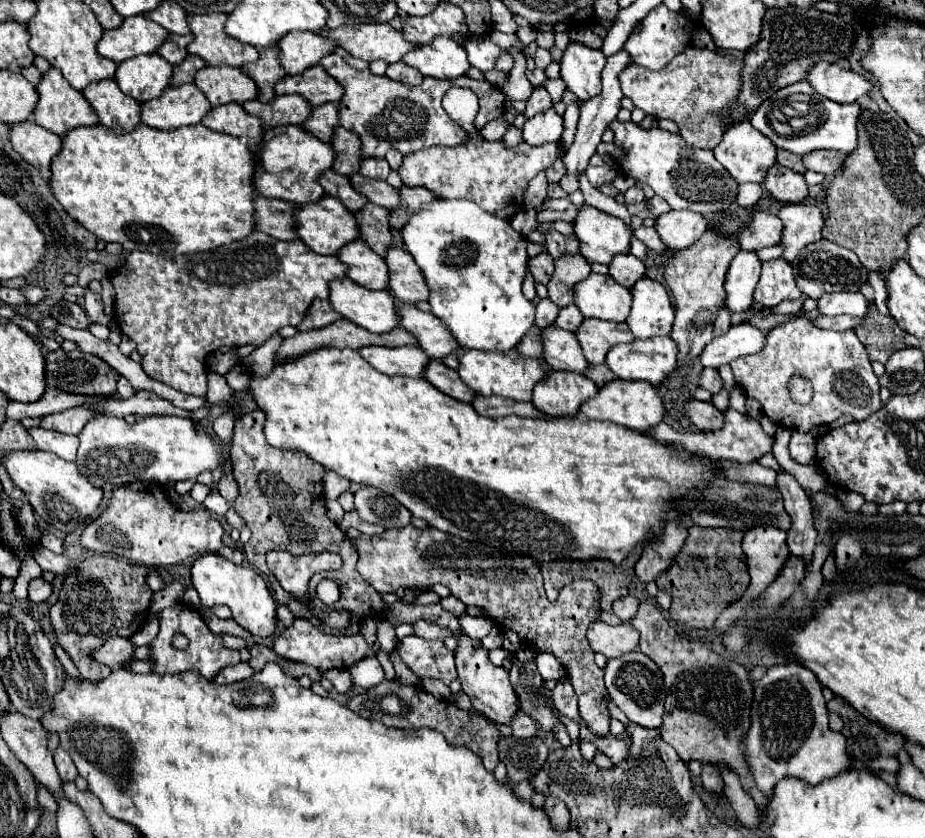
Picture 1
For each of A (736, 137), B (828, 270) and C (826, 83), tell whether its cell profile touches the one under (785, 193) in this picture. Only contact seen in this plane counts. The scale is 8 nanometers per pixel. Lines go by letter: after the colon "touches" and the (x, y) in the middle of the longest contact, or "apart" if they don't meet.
A: touches (767, 172)
B: apart
C: apart

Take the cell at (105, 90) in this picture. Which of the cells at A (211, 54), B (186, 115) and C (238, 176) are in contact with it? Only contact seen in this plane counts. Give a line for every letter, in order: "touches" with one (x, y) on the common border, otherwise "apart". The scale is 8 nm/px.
A: apart
B: touches (140, 113)
C: touches (120, 129)

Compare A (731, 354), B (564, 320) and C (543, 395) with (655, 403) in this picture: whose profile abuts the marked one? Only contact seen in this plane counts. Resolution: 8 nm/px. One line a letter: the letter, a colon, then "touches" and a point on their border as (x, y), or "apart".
A: apart
B: apart
C: touches (587, 400)

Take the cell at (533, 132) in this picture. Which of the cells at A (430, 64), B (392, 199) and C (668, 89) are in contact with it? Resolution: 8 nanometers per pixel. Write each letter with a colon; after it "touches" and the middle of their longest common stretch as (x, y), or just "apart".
A: apart
B: apart
C: apart

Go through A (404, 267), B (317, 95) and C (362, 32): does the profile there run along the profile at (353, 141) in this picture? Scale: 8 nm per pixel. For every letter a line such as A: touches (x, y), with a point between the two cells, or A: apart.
A: apart
B: apart
C: apart

